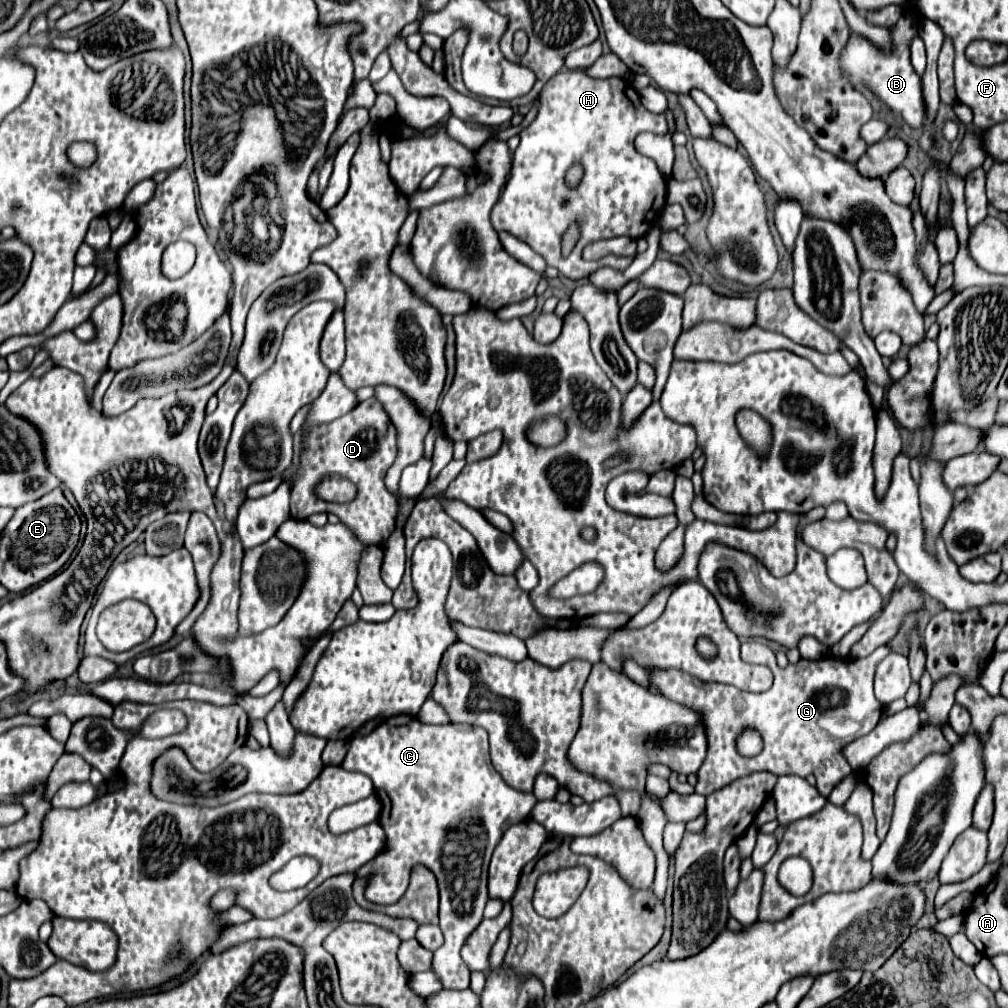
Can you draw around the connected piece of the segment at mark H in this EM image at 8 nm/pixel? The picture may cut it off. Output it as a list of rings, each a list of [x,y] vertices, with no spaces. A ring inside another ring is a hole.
[[[569,69],[559,71],[541,91],[541,105],[539,105],[539,113],[535,121],[519,131],[521,143],[513,153],[511,177],[491,213],[495,231],[509,231],[515,237],[523,239],[533,251],[545,257],[547,265],[557,267],[569,279],[583,279],[599,267],[611,267],[615,271],[625,271],[631,263],[631,259],[627,257],[607,255],[597,261],[585,261],[581,257],[581,251],[585,245],[599,241],[599,239],[611,239],[619,235],[641,239],[657,223],[659,213],[665,205],[665,183],[667,181],[659,173],[657,163],[637,153],[633,145],[635,137],[643,131],[665,135],[667,123],[663,115],[655,115],[643,107],[639,93],[623,77],[595,79],[595,77],[589,77],[585,71],[569,71]],[[575,163],[583,167],[583,179],[579,181],[577,187],[567,187],[565,175]],[[561,199],[567,199],[567,205],[561,205]],[[571,225],[577,225],[581,235],[571,255],[561,259],[561,241],[563,241],[565,231]]]

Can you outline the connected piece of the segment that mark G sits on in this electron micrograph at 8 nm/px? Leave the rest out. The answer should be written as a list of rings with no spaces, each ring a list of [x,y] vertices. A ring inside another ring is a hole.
[[[753,641],[745,643],[745,647],[753,647],[759,663],[769,663],[775,677],[769,691],[747,693],[731,685],[703,683],[681,671],[659,671],[659,675],[651,675],[653,685],[661,695],[703,715],[709,751],[697,771],[695,793],[709,795],[753,771],[771,771],[775,775],[815,775],[819,793],[829,797],[833,787],[851,773],[851,767],[847,767],[847,761],[839,755],[841,747],[873,731],[881,719],[883,705],[873,695],[873,677],[877,665],[891,653],[891,649],[883,645],[869,657],[847,661],[835,661],[831,657],[821,661],[801,659],[797,665],[781,669],[775,661],[775,653],[767,645]],[[741,727],[755,727],[763,735],[765,747],[757,757],[747,759],[737,753],[735,739]]]

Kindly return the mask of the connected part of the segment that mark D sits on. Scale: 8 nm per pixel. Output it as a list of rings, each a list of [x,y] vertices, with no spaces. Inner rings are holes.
[[[377,399],[361,401],[347,415],[325,423],[325,427],[309,429],[303,439],[303,457],[297,469],[287,469],[285,479],[293,481],[291,517],[309,519],[313,513],[335,513],[363,543],[383,545],[395,529],[399,501],[385,487],[385,473],[397,457],[397,429]],[[329,475],[341,475],[357,487],[357,495],[349,503],[323,501],[315,495],[315,487]]]

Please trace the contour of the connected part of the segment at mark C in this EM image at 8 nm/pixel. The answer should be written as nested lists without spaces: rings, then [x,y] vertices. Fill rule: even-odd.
[[[393,715],[379,723],[369,735],[357,735],[349,745],[341,767],[357,769],[371,777],[375,793],[383,805],[379,823],[387,833],[387,847],[357,873],[357,877],[369,877],[365,897],[373,903],[395,903],[407,889],[407,873],[411,871],[411,867],[415,863],[427,865],[435,873],[439,883],[439,927],[445,937],[445,943],[433,953],[433,971],[441,979],[445,989],[467,989],[471,971],[461,959],[461,947],[483,921],[483,907],[489,899],[487,869],[491,853],[511,825],[521,823],[529,817],[531,809],[537,803],[535,795],[515,791],[513,787],[507,787],[507,783],[503,783],[501,775],[489,763],[489,743],[483,729],[471,725],[425,725],[411,715]],[[459,827],[463,827],[467,837],[475,833],[475,839],[479,839],[475,843],[479,845],[467,845],[465,853],[461,853],[461,849],[447,851],[449,841],[453,841],[451,835],[459,831]]]

